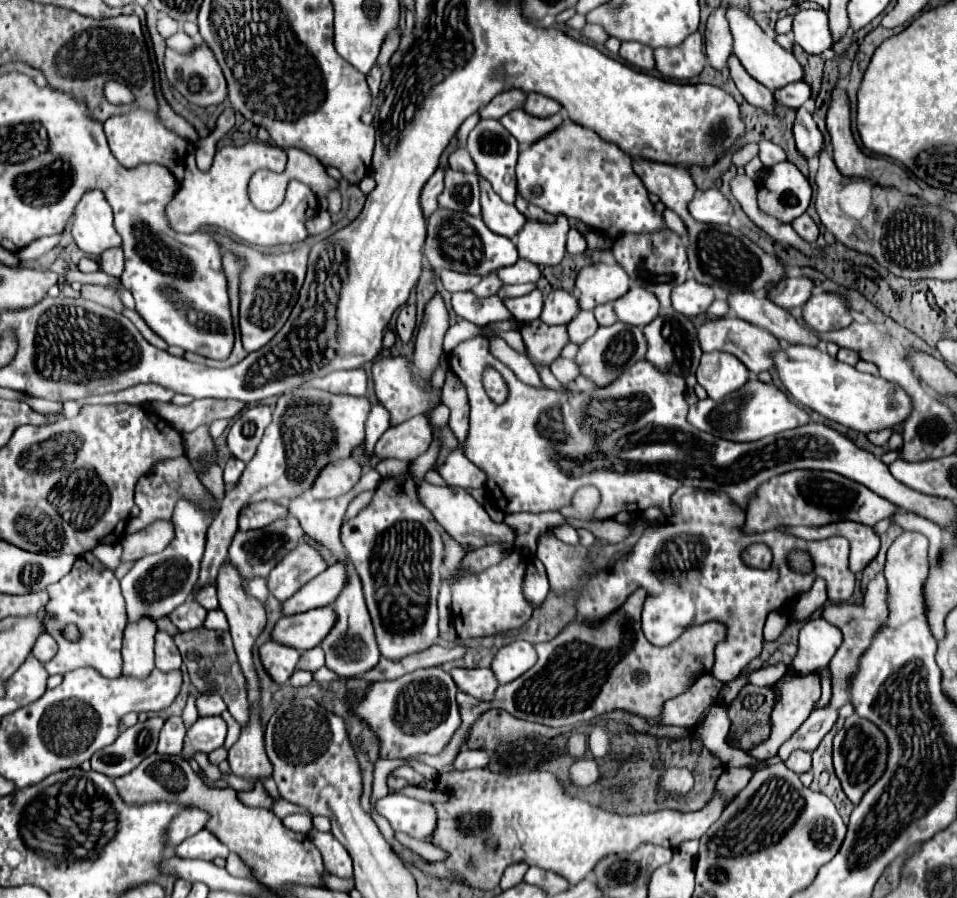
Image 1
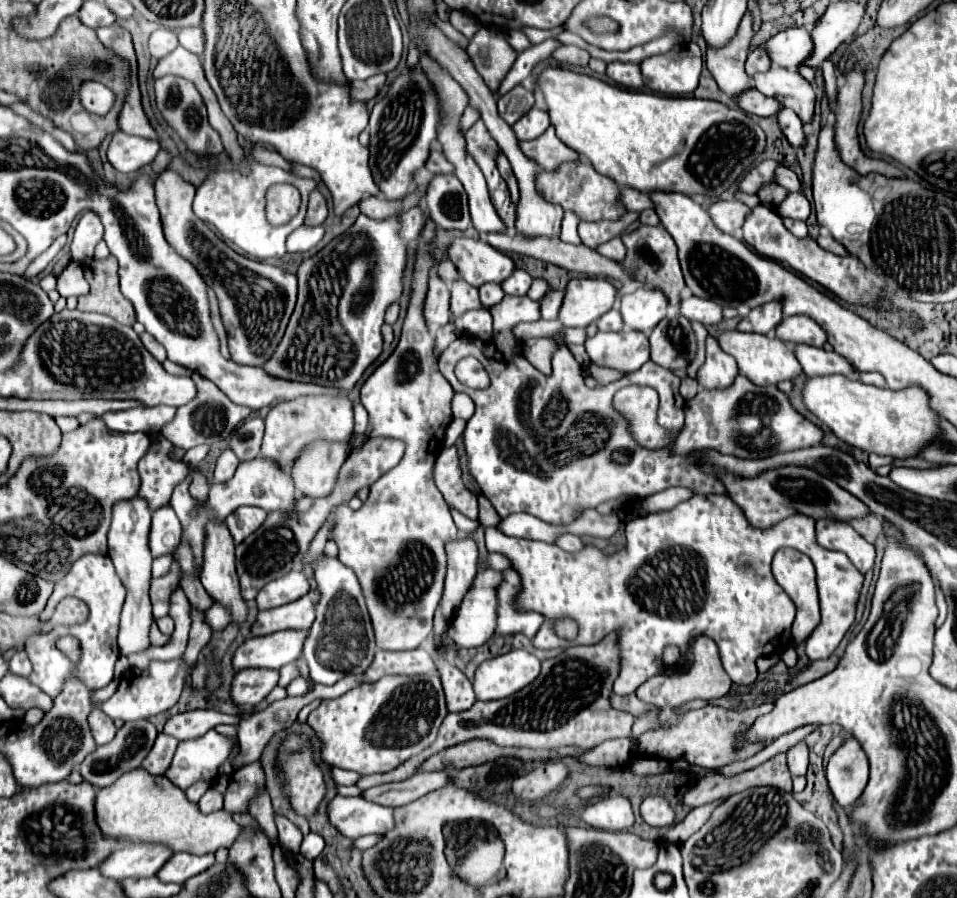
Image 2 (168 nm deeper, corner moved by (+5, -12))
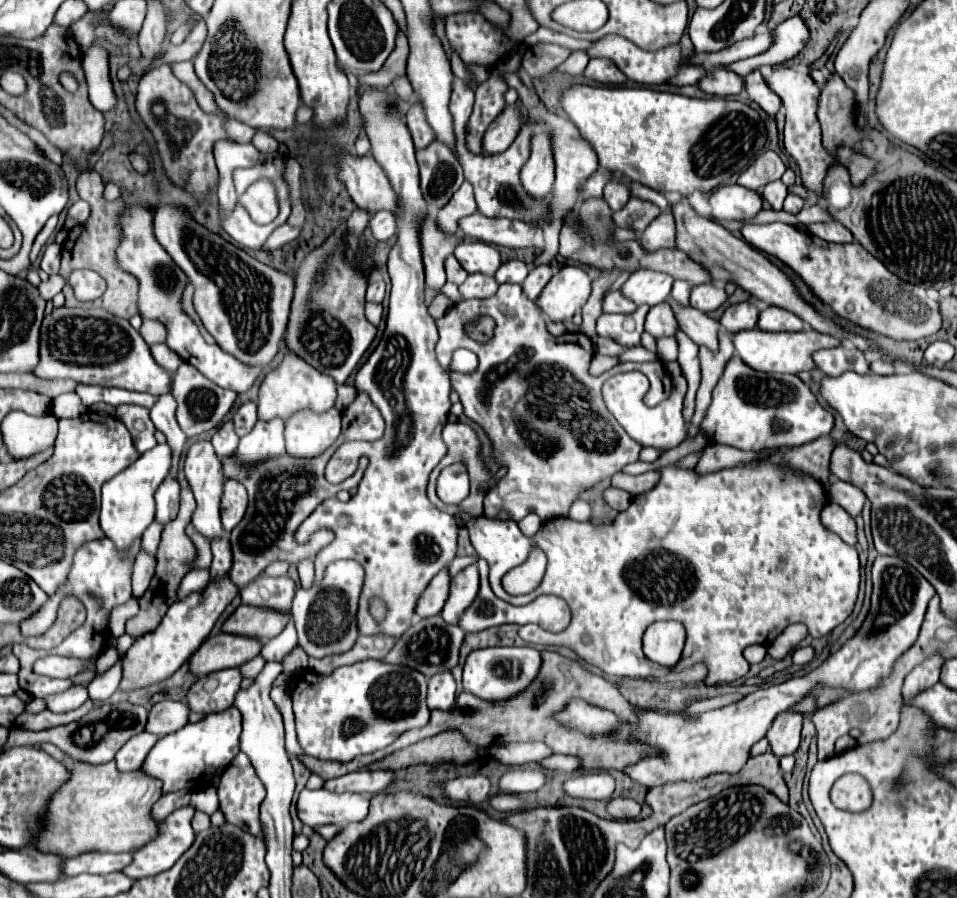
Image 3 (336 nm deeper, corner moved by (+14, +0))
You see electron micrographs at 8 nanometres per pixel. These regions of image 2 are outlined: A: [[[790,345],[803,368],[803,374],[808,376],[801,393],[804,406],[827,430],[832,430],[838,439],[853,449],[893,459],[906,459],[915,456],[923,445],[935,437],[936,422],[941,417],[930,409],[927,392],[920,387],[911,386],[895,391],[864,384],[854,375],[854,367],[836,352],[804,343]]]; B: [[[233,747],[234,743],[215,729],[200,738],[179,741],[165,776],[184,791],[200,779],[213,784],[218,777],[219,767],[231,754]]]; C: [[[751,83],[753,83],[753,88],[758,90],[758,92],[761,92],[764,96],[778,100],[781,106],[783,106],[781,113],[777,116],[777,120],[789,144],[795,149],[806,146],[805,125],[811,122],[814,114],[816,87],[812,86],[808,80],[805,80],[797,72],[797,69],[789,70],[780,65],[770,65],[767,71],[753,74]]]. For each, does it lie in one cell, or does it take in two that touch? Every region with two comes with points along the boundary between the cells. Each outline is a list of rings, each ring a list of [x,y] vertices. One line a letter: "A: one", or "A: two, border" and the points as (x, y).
A: two, border (854, 375), (847, 376), (841, 373), (832, 373), (808, 377)
B: one
C: two, border (783, 108), (789, 107), (805, 124)

